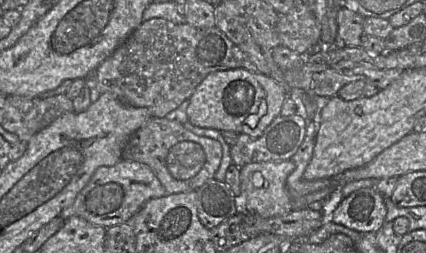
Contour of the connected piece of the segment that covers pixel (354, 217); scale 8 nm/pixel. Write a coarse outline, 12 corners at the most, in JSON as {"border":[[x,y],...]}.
{"border":[[375,186],[343,198],[332,221],[363,234],[385,222]]}

